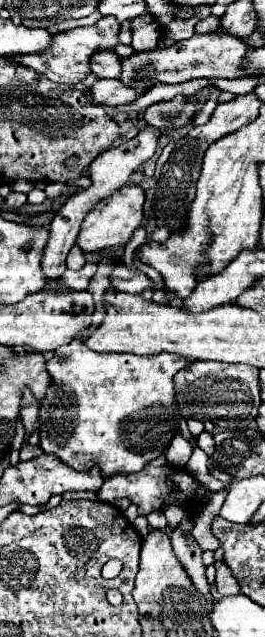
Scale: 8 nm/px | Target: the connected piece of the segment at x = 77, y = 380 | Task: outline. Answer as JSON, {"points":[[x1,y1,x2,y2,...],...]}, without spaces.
{"points":[[76,338,64,348,58,348,54,358,46,362,54,382,40,404,40,424,52,426,54,418,60,418,58,424,66,424,66,402,76,404,70,404,76,416,64,426,62,434,56,430,44,430,40,448,46,454,58,456,74,470,88,470,98,464,106,478,112,474,140,472,146,462,166,450,178,430,174,420,180,412,174,402,172,378,186,364,188,360,176,354,100,354,86,348,84,338]]}

